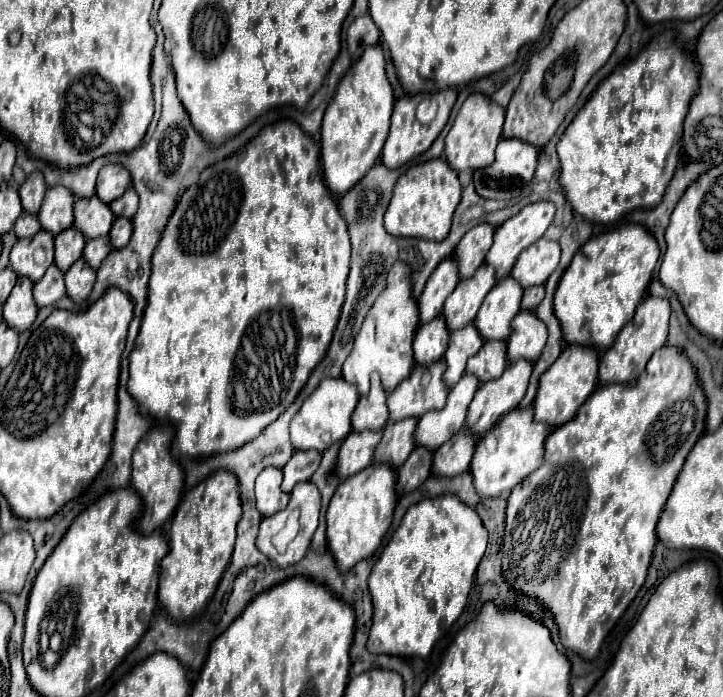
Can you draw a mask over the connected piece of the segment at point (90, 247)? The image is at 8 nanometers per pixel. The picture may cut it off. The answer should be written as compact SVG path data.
M95 238L95 240L87 240L85 248L83 248L83 258L87 260L87 264L91 264L91 268L99 268L99 264L105 260L105 256L111 252L111 242L109 238Z

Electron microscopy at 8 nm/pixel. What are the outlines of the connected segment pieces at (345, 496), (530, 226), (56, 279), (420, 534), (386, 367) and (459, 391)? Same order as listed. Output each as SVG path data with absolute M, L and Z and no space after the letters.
M371 464L337 486L327 508L327 546L339 572L349 572L381 546L391 524L395 502L395 472L387 464Z
M533 202L533 204L527 204L523 210L519 210L509 220L505 220L501 226L497 226L495 236L493 236L493 246L485 256L485 264L495 268L495 278L497 280L503 280L511 272L517 256L525 248L535 244L545 234L545 230L553 222L553 214L555 214L555 204L553 202Z
M51 264L45 272L45 276L35 282L33 286L33 296L35 296L35 304L37 308L43 308L43 306L51 306L55 304L59 298L65 296L65 284L63 284L63 272Z
M443 494L437 498L425 498L413 504L401 524L397 526L393 538L383 548L381 558L375 562L369 576L369 592L373 600L373 626L367 640L367 650L371 654L391 654L391 656L419 656L425 658L431 654L437 640L443 636L459 614L463 612L473 580L475 570L487 548L487 530L479 514L463 504L455 494Z
M397 262L387 278L387 288L383 294L375 300L373 308L369 310L361 332L355 338L353 350L349 358L343 364L343 378L357 386L359 394L365 396L369 392L369 376L373 372L379 372L381 384L385 392L393 392L411 372L413 368L413 338L419 326L419 310L417 302L411 298L411 276L409 266L403 262Z
M465 374L451 390L443 410L427 412L419 418L415 428L415 444L423 444L435 452L445 440L451 440L455 432L459 432L465 424L467 406L471 404L475 392L479 388L479 380L473 374Z

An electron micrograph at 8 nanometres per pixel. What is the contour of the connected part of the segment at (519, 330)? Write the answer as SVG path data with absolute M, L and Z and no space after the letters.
M521 310L511 320L511 336L507 340L507 362L515 362L519 358L537 360L547 342L547 326L535 318L533 312Z

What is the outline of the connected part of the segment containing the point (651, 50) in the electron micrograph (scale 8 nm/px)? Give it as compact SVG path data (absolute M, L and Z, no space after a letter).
M673 32L663 34L637 56L619 64L613 74L597 86L557 142L557 154L561 162L559 184L573 212L589 222L609 224L631 210L653 208L663 200L667 184L673 178L679 162L683 120L689 112L689 104L697 92L697 86L699 68L691 56L683 54Z

